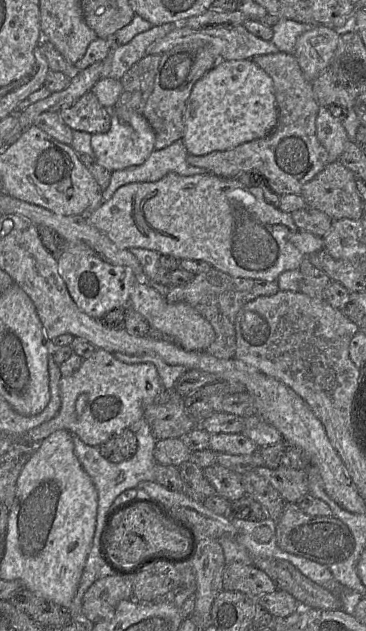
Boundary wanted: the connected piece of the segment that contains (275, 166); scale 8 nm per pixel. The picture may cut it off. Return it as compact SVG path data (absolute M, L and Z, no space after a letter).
M278 51L255 56L251 60L273 80L277 106L276 127L269 135L230 150L214 151L203 156L189 154L187 161L192 166L204 168L223 178L238 178L246 172L259 174L267 186L279 196L300 195L303 185L330 163L328 152L316 134L316 119L320 106L313 93L312 81L305 77L293 54Z

